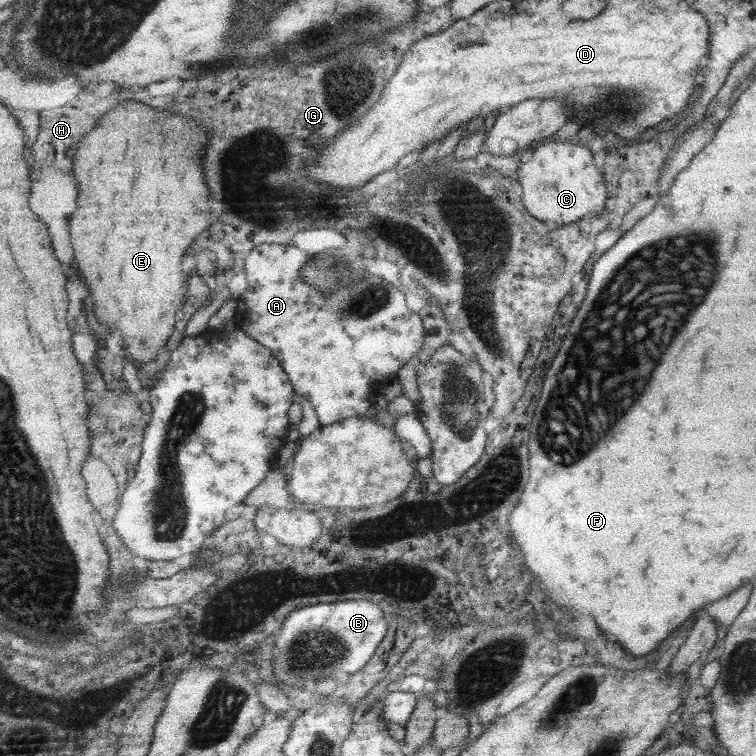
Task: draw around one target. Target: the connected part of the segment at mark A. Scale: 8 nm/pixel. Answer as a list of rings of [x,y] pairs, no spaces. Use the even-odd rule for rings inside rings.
[[[261,243],[247,254],[244,262],[248,287],[238,299],[234,322],[260,344],[270,348],[282,361],[297,394],[314,406],[321,425],[372,414],[373,384],[397,379],[397,372],[426,346],[425,326],[419,314],[407,306],[405,292],[383,277],[367,272],[363,280],[340,286],[332,294],[304,281],[303,270],[315,256],[295,245]]]

